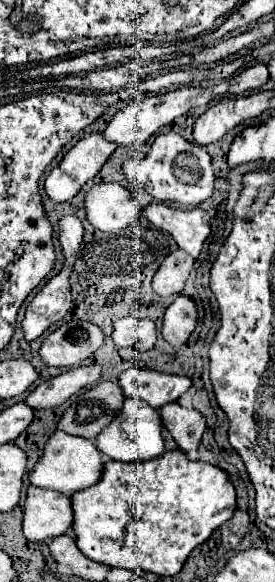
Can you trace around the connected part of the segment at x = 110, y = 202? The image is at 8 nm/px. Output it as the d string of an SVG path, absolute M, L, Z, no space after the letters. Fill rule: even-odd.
M110 182L110 184L94 184L88 194L86 194L86 218L88 222L102 230L102 232L120 232L124 230L126 226L130 226L142 212L144 208L134 200L132 192L116 182Z

